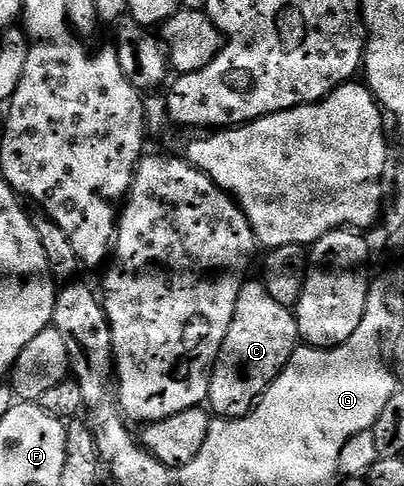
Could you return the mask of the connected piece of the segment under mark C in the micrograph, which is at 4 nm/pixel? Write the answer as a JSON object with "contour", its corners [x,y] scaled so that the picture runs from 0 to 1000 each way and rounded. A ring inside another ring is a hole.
{"contour":[[[606,578],[589,601],[569,683],[559,683],[559,700],[525,751],[525,780],[515,792],[522,850],[547,860],[594,860],[616,852],[661,807],[663,792],[708,757],[740,704],[730,644],[688,626],[688,617],[658,601],[651,578]]]}

